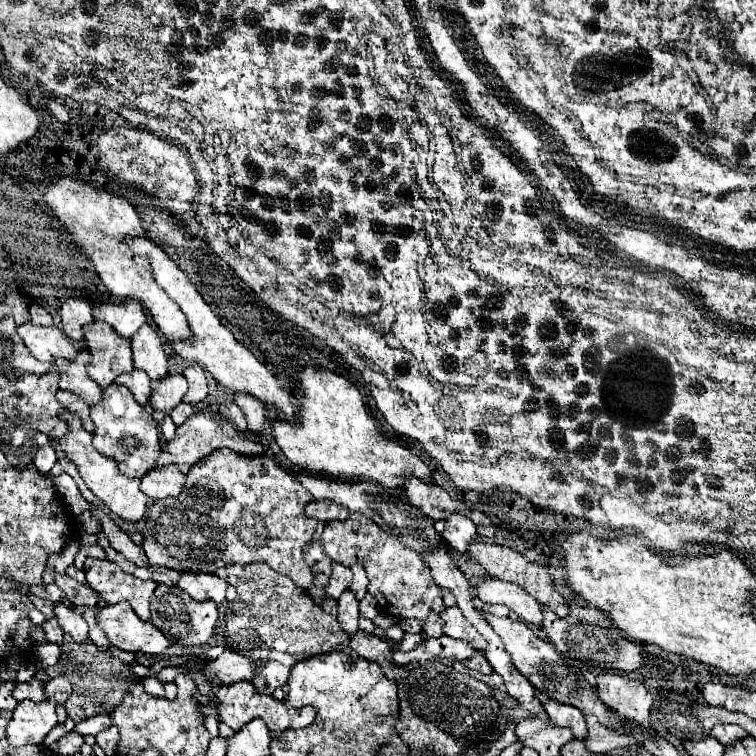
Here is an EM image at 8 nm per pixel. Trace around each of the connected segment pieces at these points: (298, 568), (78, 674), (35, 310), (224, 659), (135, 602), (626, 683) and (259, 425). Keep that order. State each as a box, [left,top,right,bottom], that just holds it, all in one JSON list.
[[136,450,318,590],[46,636,138,722],[30,304,52,326],[204,650,254,686],[86,560,156,620],[596,672,652,726],[234,392,270,432]]

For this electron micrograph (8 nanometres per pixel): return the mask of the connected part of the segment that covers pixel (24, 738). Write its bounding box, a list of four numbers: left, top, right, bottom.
[6,698,56,748]

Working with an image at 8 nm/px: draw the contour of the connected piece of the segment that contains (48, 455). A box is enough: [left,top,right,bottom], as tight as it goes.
[32,444,56,474]

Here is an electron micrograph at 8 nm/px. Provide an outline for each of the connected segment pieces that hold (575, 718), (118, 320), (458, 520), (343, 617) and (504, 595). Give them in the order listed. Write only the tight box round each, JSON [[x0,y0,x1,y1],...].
[[542,698,588,738],[94,300,146,338],[442,514,476,552],[338,590,358,634],[476,578,542,626]]

